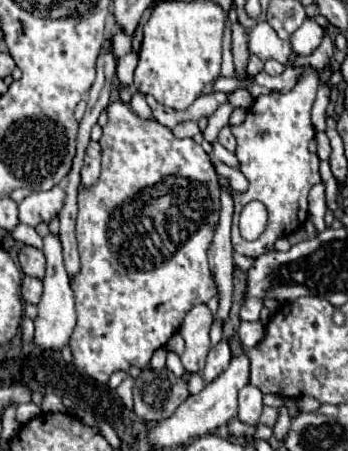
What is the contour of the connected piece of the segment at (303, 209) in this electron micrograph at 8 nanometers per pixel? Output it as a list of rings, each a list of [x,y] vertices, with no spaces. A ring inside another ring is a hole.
[[[309,67],[291,91],[267,93],[257,97],[249,107],[245,121],[241,125],[231,127],[231,133],[237,139],[235,157],[239,159],[239,171],[249,181],[249,189],[245,193],[231,195],[235,203],[231,237],[233,249],[241,255],[257,259],[259,255],[273,251],[273,245],[279,237],[293,233],[307,221],[307,195],[313,185],[321,183],[319,157],[309,153],[309,141],[315,137],[315,129],[311,123],[311,107],[319,85],[321,81],[317,69]],[[249,201],[261,201],[269,211],[267,229],[253,243],[245,241],[237,229],[239,213]]]

